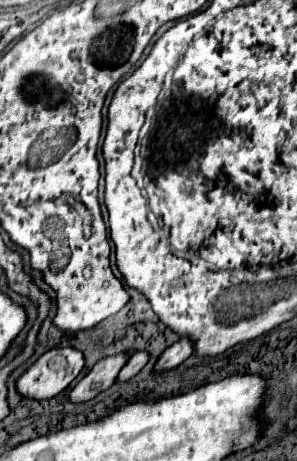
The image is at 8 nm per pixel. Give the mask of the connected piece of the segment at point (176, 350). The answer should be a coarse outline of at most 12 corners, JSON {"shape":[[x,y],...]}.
{"shape":[[191,338],[169,346],[155,372],[177,368],[193,354]]}

